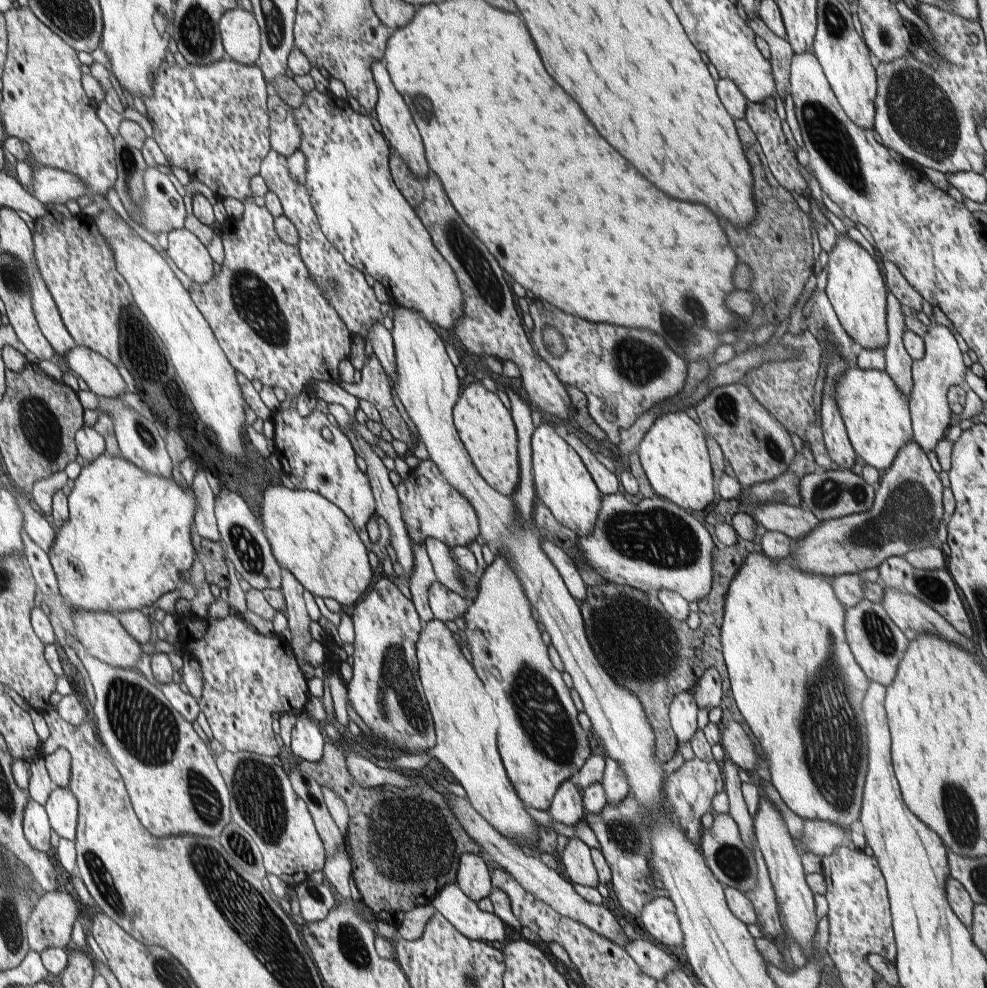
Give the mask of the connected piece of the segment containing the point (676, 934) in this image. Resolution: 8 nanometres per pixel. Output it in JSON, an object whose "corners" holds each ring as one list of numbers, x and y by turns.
{"corners":[[654,898,640,912,640,920,650,936,660,942,660,946,682,946,681,922,676,908,669,898]]}

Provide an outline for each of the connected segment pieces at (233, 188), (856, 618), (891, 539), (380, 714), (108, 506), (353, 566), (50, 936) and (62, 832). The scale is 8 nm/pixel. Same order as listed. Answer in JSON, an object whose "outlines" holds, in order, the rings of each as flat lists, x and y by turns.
{"outlines":[[[222,58,208,66,178,66,176,62,162,62,154,74,152,96,142,96,153,137,166,156,171,168,185,170,191,179,205,184,218,200,228,197,241,202,253,198,251,179,261,172,270,144,268,99,270,89,257,64,244,65]],[[863,599,860,604,846,607,844,614,844,634,850,650,866,672,866,676,874,682,878,682,886,687,894,682,898,664,908,648,908,638,902,634,902,630,892,622,880,603,874,603]],[[912,440,898,451,892,466,882,472,870,510,820,521,808,536,796,540,797,548,789,557,798,570,825,578,879,568,890,556,902,557,908,550,931,545,942,520,942,496,938,473,930,465,926,453]],[[387,576,374,584,373,595,362,600,352,612,352,621,355,631,354,655,352,668,354,674,347,683,348,700,358,716,366,722,366,726,374,732,374,736,382,736,388,740,391,748,400,748,404,753,426,752,436,746,436,729,434,728,433,714,430,712,425,697,424,685,418,678,418,658,416,658,416,640,420,635,420,620,417,608]],[[107,453,98,456,96,460,90,460,86,466,82,467,80,475,74,480,74,487,70,496,67,497,69,506,69,519,66,524,56,532,56,538,50,550,49,558,54,573,57,577,60,594,64,600,71,606,73,616,76,610,90,610,90,612,107,611,108,613,123,612,124,610,140,610,144,606,151,607,164,594,178,589,182,585,182,572,188,574,192,569,192,560,194,560,194,548,190,542,190,528,192,528,192,516,194,510,197,510,196,496,192,486,185,488,179,486,174,478,162,478,150,472,144,472,142,468,125,460,121,456,110,456]],[[284,485,268,486,260,504,260,518,274,559,284,564,311,595,332,598,341,606,352,606,364,596,364,592,368,594,371,590,372,568,366,554,368,546,360,540,354,524,333,501,313,491,286,488]],[[42,892,37,898,35,910,26,924,26,938,32,951,41,953,52,947,64,948,70,942,82,906,69,892]],[[55,787,44,804,50,826,61,839,74,843,77,830,78,800,69,787]]]}

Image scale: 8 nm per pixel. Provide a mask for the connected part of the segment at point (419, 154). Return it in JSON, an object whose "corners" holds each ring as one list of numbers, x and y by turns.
{"corners":[[376,60,372,64,372,75,378,92,377,107,374,110,378,117,379,127,382,128,382,134,392,144,392,150,398,152,402,160,406,161,406,166,408,166,410,172,413,172,414,176,418,176,418,178,426,178,430,174,430,168,428,168,426,158,424,158,424,146,422,146,420,132,418,132,418,128,412,120,409,106,401,96,401,92,394,88,393,80,390,80,389,72,386,70,383,60]]}

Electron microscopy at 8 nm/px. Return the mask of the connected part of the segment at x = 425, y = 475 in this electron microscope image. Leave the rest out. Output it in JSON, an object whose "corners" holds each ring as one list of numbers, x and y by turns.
{"corners":[[430,459,420,460,418,467,412,469,406,480,396,487,401,506,401,516,412,544,425,544,426,540,440,540,450,549,474,543,478,530,477,512,462,493,452,488,442,476,438,465]]}

